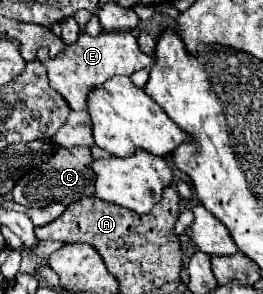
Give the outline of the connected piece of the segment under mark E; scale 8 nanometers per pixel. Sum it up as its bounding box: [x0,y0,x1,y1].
[36,32,152,110]

